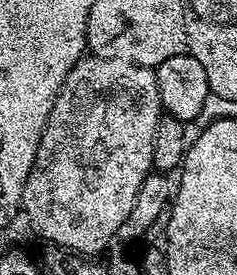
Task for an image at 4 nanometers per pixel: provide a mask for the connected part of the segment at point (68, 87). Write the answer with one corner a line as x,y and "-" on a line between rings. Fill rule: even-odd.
98,54
79,60
68,78
64,78
58,97
54,99
28,182
24,182
21,211
24,216
26,212
35,234
50,244
71,248
71,253
87,258
98,254
94,252
105,253
120,226
124,226
124,218
132,214
136,194
140,194
144,178
154,168
152,146
156,142
156,126
163,115
154,69
141,68
125,58
103,58

